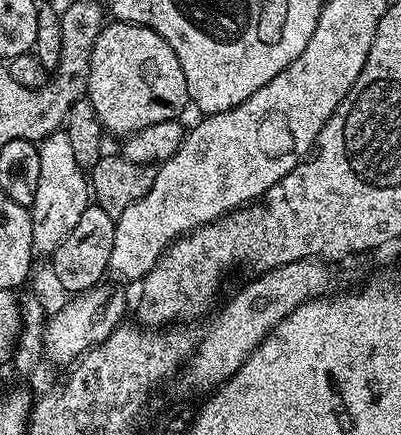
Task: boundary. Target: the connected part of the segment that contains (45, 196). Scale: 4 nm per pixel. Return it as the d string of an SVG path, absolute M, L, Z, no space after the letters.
M64 129L42 138L39 152L39 188L35 188L35 200L31 207L33 216L33 248L38 255L52 256L67 240L71 228L79 221L79 216L91 204L91 187L86 174L75 160L71 140L67 140Z

